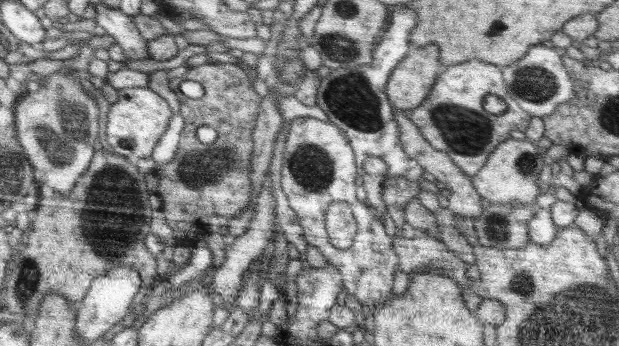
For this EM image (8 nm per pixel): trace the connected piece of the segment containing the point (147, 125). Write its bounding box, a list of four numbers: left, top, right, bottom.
[106,87,173,162]

